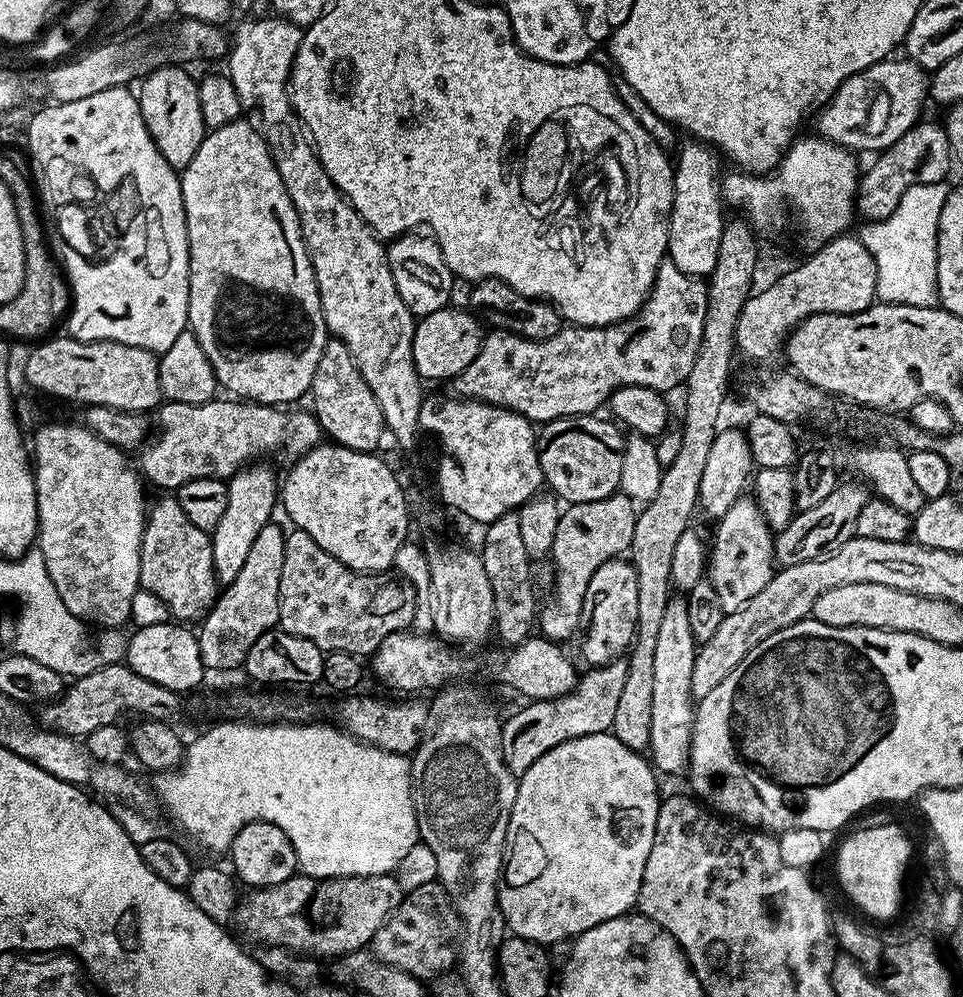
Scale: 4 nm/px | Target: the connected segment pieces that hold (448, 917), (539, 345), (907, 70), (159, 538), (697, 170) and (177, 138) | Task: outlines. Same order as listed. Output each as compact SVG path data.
M439 881L418 887L400 904L399 910L384 924L372 943L380 960L394 965L421 980L439 977L458 960L458 946L463 935L463 921L455 900Z
M656 274L656 281L652 283L652 291L648 293L640 311L631 320L621 320L619 324L607 324L601 328L564 326L561 327L558 334L554 334L554 338L546 338L545 340L527 340L518 334L503 330L489 331L478 350L478 358L474 358L474 362L470 362L470 366L466 366L466 370L462 370L462 374L456 377L454 387L460 391L457 393L461 397L483 400L484 403L495 404L498 408L509 408L512 412L522 414L527 420L531 420L540 426L549 424L550 421L563 416L586 416L595 413L599 409L596 407L599 404L601 406L607 405L608 397L612 395L612 391L622 386L646 386L655 392L668 394L671 388L678 387L679 389L690 374L691 367L694 366L695 356L698 354L699 344L702 342L703 327L706 323L707 304L700 304L700 300L684 300L684 296L688 296L688 292L666 290L666 274Z
M907 58L896 59L880 60L874 66L852 75L839 87L816 118L819 128L817 131L823 139L833 141L854 152L859 152L858 150L884 152L890 145L902 138L902 135L906 134L913 125L919 123L924 100L927 101L928 98L927 71Z
M175 495L161 496L164 497L146 512L140 551L140 586L143 591L158 594L177 621L199 622L212 608L218 595L212 538L186 518Z
M703 142L688 143L692 144L682 145L680 153L674 156L672 213L668 219L666 256L689 278L708 278L718 262L718 246L722 242L722 230L726 219L726 208L720 195L722 160L717 149Z
M157 66L143 77L144 85L138 88L138 99L154 146L158 146L162 158L166 158L172 168L182 170L190 158L198 154L198 146L202 146L206 129L202 122L202 106L198 102L200 85L197 77L192 77L184 68L168 67Z

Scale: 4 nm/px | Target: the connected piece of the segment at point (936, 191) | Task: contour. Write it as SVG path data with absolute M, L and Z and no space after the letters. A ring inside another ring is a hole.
M918 183L900 196L898 206L889 217L865 223L865 228L859 230L859 240L877 263L876 295L883 303L937 307L936 235L947 197L944 184Z

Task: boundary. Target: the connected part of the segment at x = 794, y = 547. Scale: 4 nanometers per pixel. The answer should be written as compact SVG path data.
M837 483L833 492L822 502L805 512L797 511L792 519L775 533L774 556L781 565L797 564L810 558L824 556L827 552L838 550L838 546L842 546L856 535L858 514L870 499L870 492L863 483L855 483Z

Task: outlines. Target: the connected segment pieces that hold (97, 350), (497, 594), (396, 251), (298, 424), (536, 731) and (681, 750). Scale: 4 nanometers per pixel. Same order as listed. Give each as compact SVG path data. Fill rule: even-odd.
M67 334L55 336L37 343L37 348L29 354L28 361L24 364L24 376L30 387L57 396L60 400L73 400L79 406L97 404L116 408L120 412L148 414L152 407L153 411L161 403L160 362L157 353L147 352L145 348L138 346L126 346L119 339L101 338L94 342L82 342Z
M517 511L500 515L485 527L480 557L486 576L490 579L491 593L494 594L494 632L503 645L515 647L523 644L534 630L538 616L538 603L534 590L526 586L530 578L530 557L523 545L522 530Z
M431 235L398 236L387 245L386 251L390 274L394 274L394 286L398 286L398 294L402 294L402 302L406 302L413 317L429 316L434 314L434 310L449 307L450 286L454 277L450 266L446 266L446 258L442 258L442 250Z
M213 398L207 400L205 404L173 404L171 402L164 402L159 405L158 413L160 412L160 437L149 439L147 443L139 449L140 464L138 468L141 473L147 478L151 484L157 484L158 487L164 488L160 490L175 490L182 487L186 482L190 482L194 478L210 478L214 477L216 480L227 481L239 468L243 468L245 464L249 463L253 458L268 458L271 452L285 452L286 455L292 456L291 458L299 458L305 452L309 452L315 448L317 444L321 443L322 433L320 424L316 421L315 415L311 411L305 412L288 412L292 410L285 410L280 406L273 406L271 404L253 404L251 402L241 402L236 398L224 398L228 400L220 400L221 398Z
M617 658L603 666L589 667L587 671L585 676L583 673L577 679L573 692L568 692L557 700L533 700L525 703L521 712L516 712L509 720L503 721L500 745L506 766L513 776L523 776L534 762L538 762L538 758L542 758L542 754L554 750L554 746L562 742L582 738L586 734L602 734L611 729L627 674L626 663Z
M671 595L664 608L654 651L654 693L648 750L652 752L650 760L653 767L662 774L682 774L687 769L689 746L692 743L692 721L695 719L692 682L698 645L690 628L687 605L685 595Z

